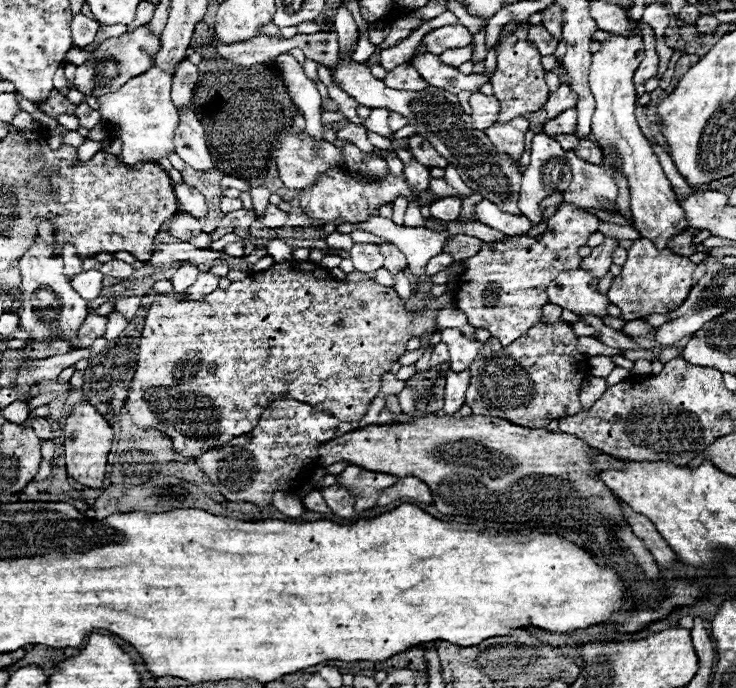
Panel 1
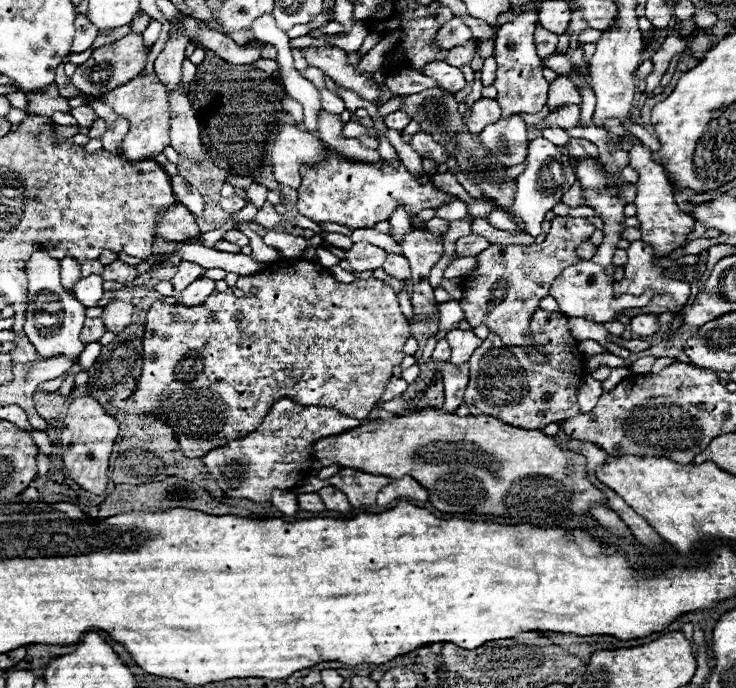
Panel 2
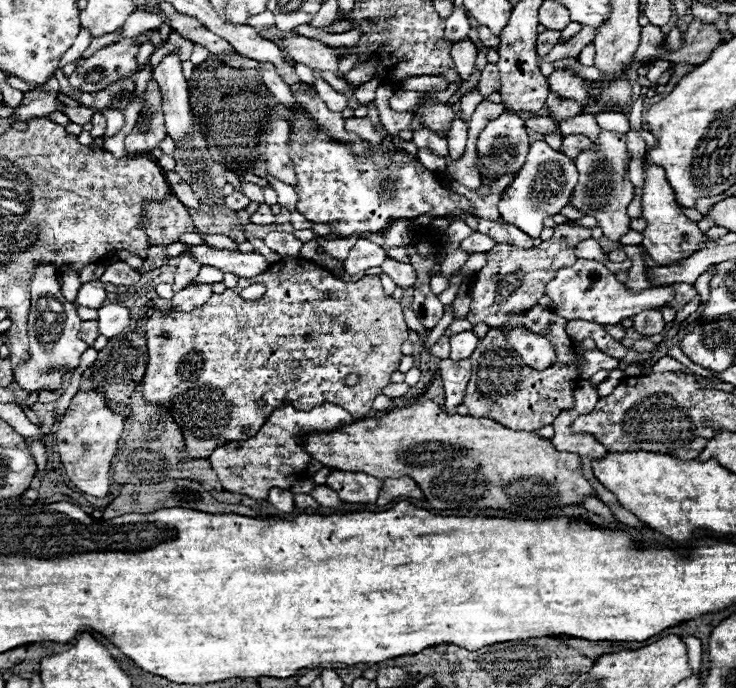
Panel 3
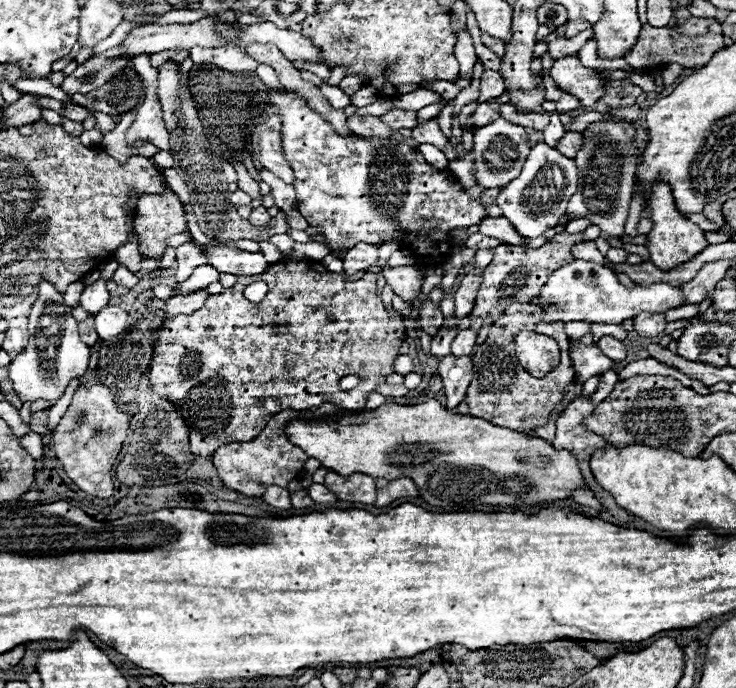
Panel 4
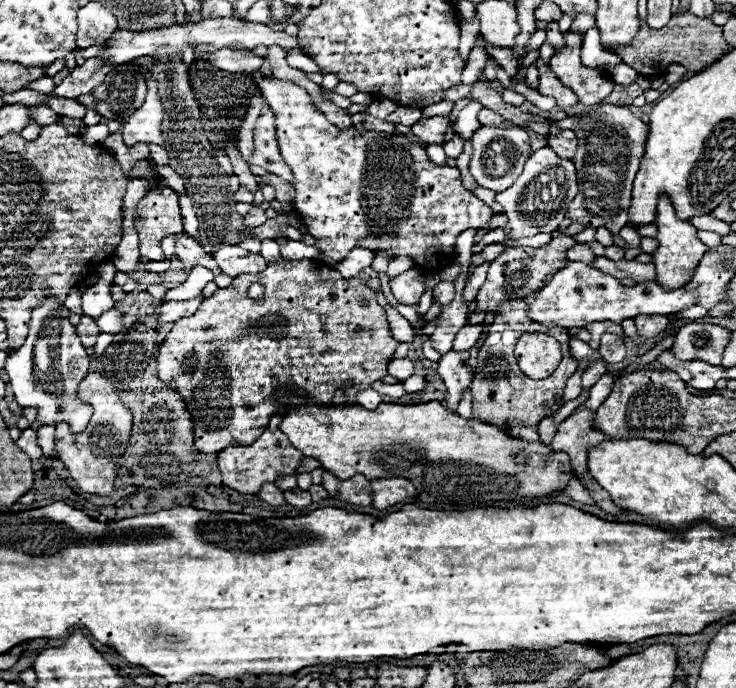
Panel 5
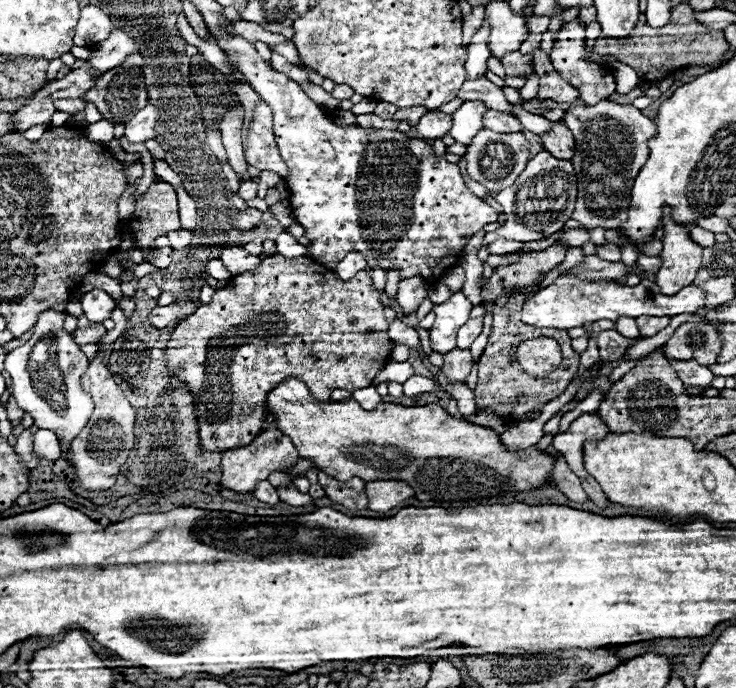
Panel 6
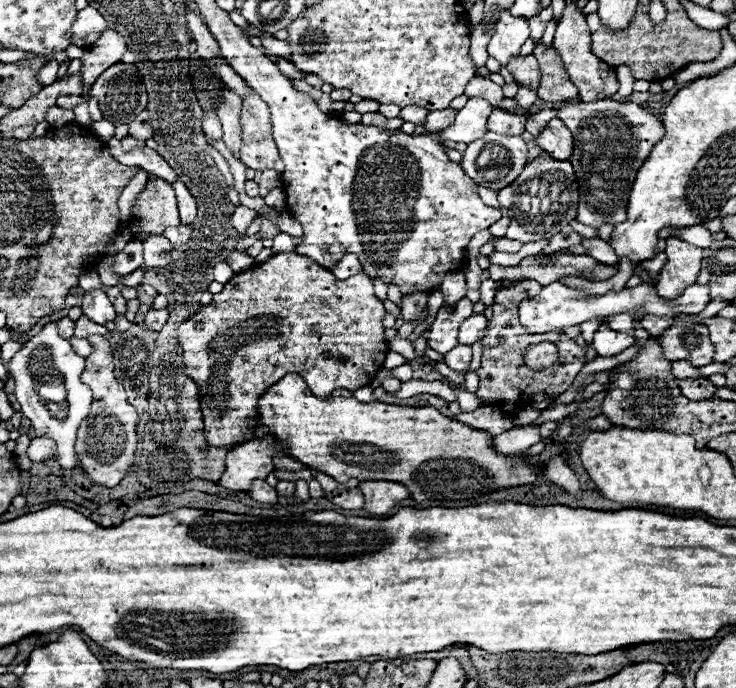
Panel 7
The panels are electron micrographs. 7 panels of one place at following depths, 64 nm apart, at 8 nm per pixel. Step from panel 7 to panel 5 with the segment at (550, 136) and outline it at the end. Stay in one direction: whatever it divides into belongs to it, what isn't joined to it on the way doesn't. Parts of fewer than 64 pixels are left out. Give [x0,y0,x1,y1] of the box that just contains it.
[546,130,578,158]

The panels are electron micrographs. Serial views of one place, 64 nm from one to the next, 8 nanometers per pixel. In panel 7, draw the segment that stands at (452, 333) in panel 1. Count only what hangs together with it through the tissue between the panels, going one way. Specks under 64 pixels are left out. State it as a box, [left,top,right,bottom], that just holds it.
[458,314,486,346]

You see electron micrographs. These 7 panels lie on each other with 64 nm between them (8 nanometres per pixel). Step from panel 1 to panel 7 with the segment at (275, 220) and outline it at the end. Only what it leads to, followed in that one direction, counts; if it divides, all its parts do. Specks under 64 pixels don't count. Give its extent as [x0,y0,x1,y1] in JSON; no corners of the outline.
[232,206,258,234]

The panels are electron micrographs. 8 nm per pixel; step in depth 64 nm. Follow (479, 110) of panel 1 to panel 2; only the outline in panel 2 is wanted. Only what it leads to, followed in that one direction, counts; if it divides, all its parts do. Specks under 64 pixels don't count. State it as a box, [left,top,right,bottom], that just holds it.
[466,98,500,132]

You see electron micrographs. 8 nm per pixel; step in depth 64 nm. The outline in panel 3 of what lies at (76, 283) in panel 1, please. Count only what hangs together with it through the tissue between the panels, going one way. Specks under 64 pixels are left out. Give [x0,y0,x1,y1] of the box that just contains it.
[76,280,106,308]

